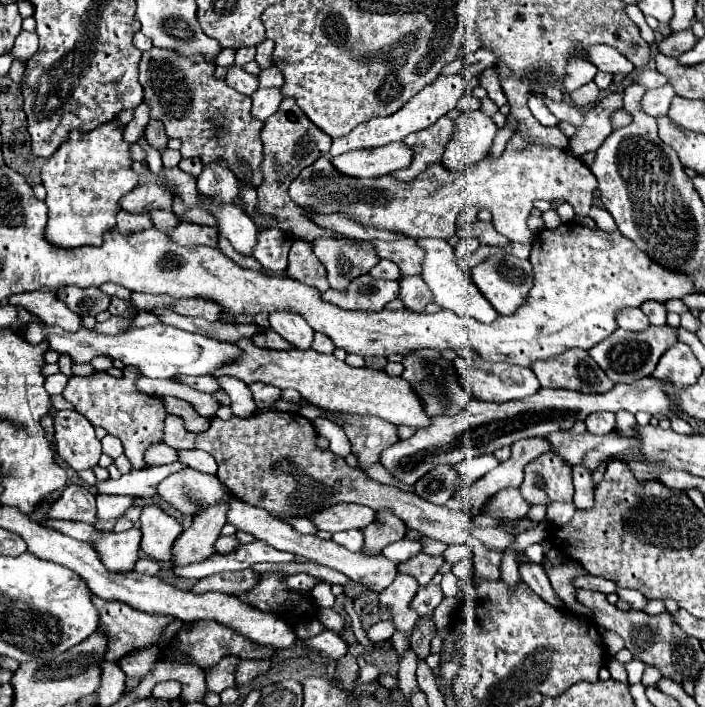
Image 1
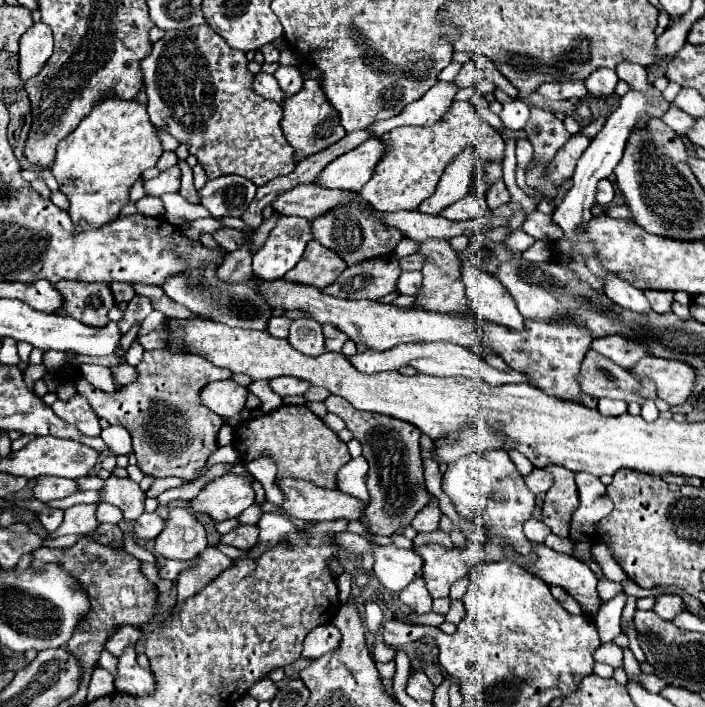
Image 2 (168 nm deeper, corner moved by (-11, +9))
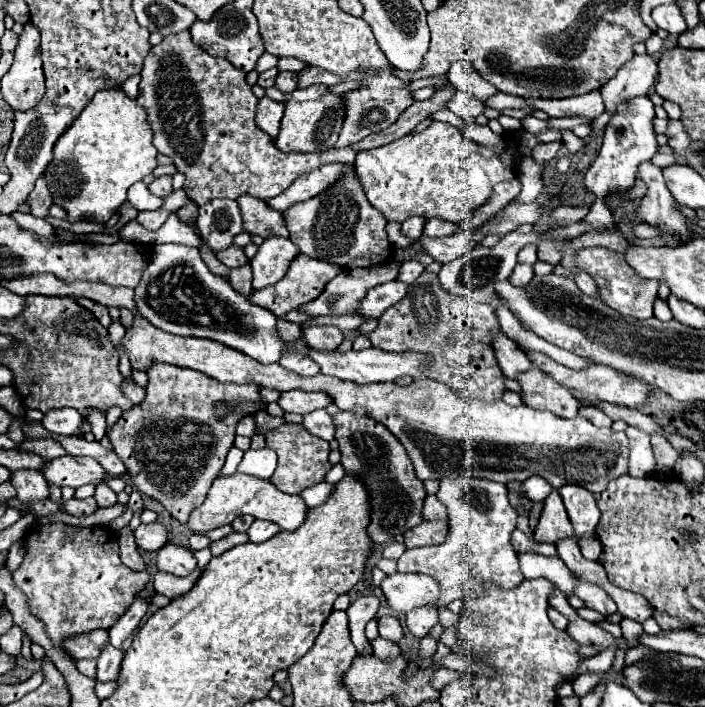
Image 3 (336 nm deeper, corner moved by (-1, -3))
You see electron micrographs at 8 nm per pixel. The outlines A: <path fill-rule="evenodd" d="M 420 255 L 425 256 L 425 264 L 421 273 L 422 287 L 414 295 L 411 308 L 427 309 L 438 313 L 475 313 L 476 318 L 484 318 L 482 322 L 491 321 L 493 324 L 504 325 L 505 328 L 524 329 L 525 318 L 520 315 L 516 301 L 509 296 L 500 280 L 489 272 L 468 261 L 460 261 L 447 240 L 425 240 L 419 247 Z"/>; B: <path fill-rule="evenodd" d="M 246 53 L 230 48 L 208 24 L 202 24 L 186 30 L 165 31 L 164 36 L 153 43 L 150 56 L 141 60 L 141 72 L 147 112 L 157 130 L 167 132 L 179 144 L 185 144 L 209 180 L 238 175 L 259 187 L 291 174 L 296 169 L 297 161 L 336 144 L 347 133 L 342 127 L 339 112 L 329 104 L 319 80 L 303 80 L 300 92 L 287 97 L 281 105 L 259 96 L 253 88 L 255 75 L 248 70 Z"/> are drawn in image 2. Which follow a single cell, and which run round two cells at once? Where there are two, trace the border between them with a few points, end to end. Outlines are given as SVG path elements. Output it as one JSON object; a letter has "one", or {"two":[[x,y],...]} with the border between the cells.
{"A":{"two":[[461,261],[460,270],[462,274],[461,279],[464,284],[464,294],[472,311]]},"B":{"two":[[281,104],[280,129],[297,160]]}}

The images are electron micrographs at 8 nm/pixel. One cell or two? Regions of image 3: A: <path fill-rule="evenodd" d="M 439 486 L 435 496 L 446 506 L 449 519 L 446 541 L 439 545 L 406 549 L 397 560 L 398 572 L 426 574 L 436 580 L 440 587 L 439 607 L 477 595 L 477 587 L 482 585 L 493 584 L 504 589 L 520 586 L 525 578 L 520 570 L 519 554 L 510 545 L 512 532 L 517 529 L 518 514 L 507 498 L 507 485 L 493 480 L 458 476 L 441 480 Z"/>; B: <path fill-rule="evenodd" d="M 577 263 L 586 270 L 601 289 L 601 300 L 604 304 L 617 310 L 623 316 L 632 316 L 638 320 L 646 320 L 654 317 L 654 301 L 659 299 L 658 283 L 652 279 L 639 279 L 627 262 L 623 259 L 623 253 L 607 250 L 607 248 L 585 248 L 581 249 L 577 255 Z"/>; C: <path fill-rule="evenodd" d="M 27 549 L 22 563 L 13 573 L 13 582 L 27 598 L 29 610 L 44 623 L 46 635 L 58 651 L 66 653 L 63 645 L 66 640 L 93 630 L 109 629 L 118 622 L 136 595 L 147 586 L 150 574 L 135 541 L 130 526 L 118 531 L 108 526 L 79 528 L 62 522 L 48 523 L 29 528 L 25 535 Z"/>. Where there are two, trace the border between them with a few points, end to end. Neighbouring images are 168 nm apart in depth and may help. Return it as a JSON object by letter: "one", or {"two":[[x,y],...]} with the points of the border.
{"A":"one","B":"one","C":{"two":[[117,531],[118,553],[121,560],[132,569],[145,571]]}}

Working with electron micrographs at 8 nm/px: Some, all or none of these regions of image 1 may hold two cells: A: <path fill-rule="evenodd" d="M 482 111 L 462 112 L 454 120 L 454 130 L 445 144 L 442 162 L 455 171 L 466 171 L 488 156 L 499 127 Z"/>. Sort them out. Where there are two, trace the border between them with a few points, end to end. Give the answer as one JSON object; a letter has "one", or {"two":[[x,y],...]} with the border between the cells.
{"A":"one"}

